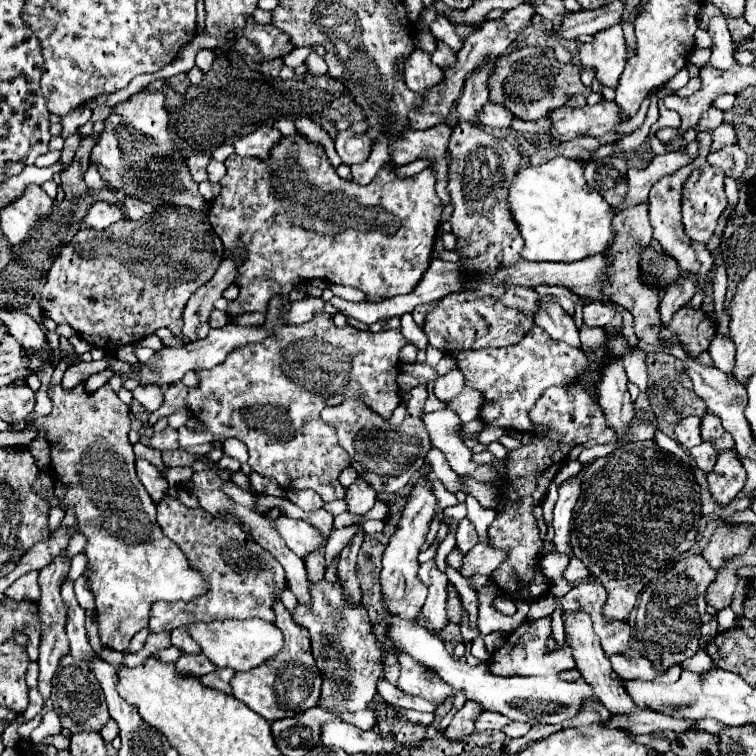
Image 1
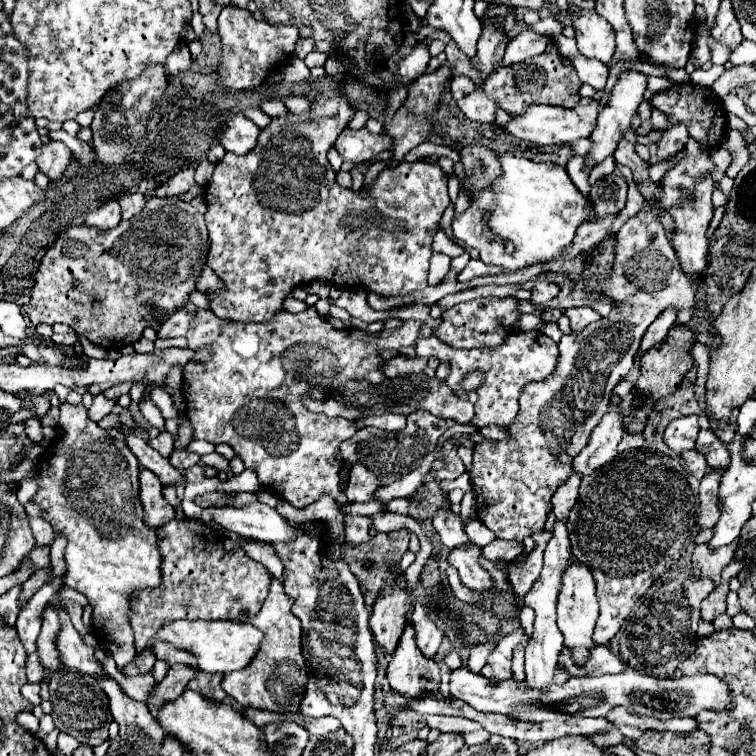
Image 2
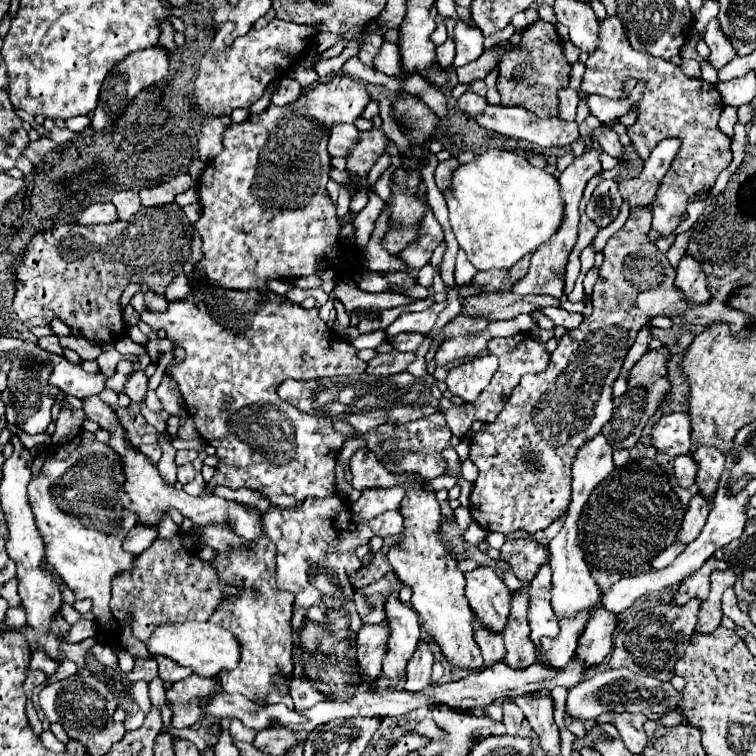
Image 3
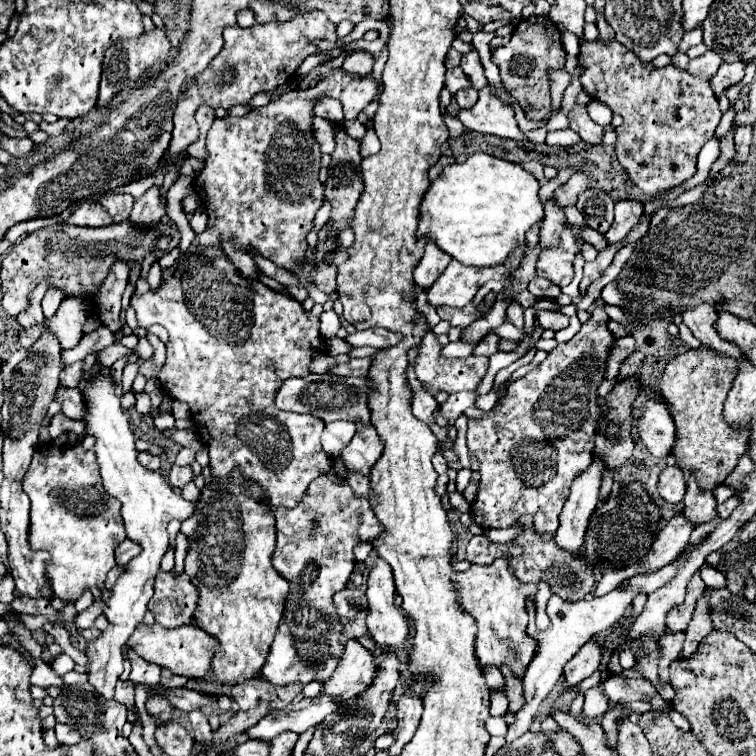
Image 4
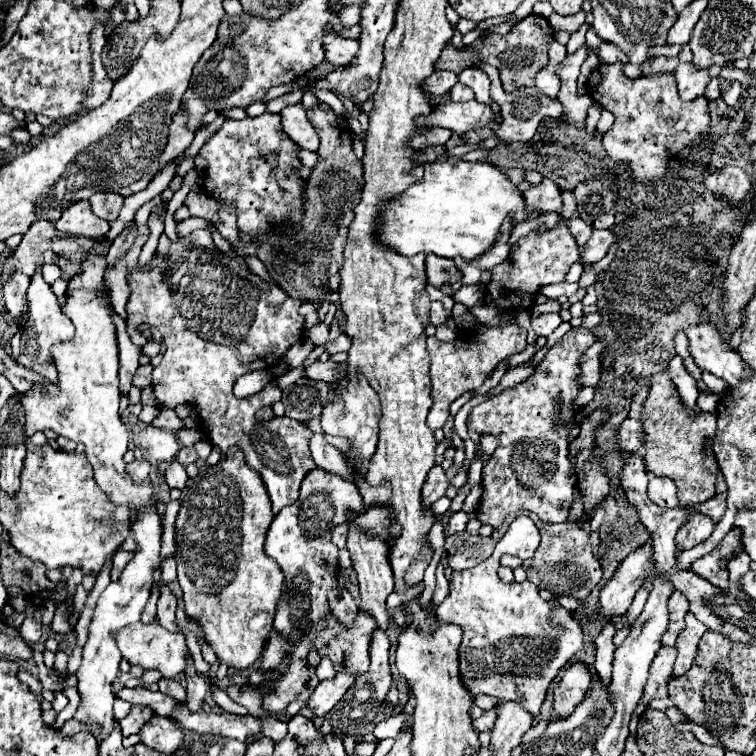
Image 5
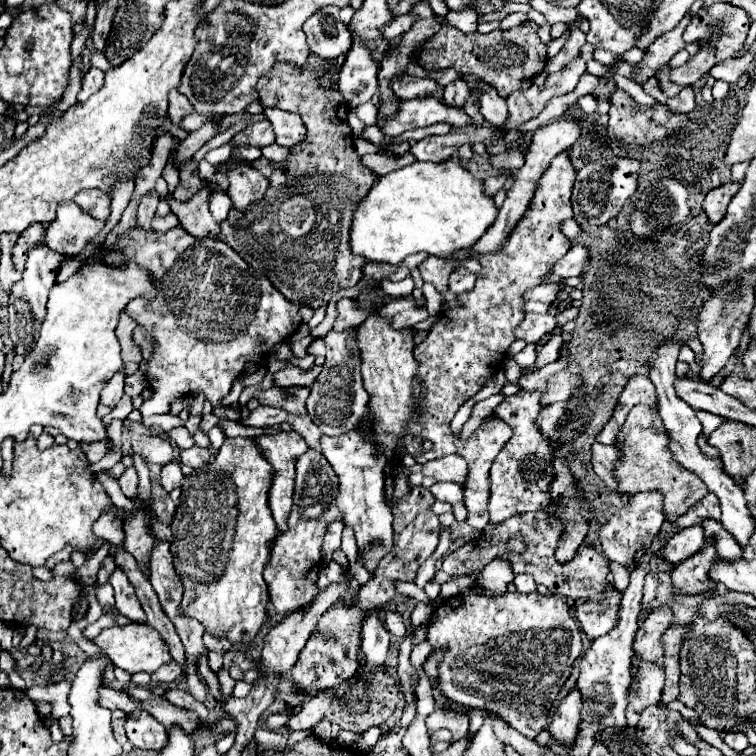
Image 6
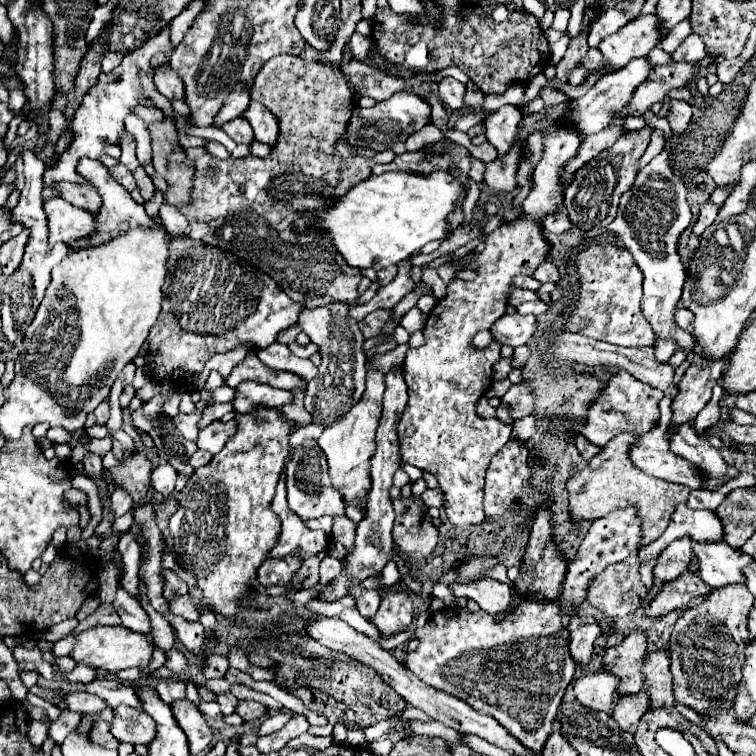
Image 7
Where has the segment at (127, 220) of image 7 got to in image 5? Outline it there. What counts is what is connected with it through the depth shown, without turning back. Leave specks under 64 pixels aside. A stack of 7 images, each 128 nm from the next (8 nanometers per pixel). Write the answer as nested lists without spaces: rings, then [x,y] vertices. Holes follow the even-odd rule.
[[[194,230],[188,236],[178,236],[178,240],[170,244],[170,250],[164,256],[154,256],[144,268],[138,266],[128,276],[128,284],[132,292],[126,305],[129,336],[136,336],[140,324],[150,324],[160,330],[166,344],[162,362],[152,370],[156,404],[160,408],[176,408],[178,404],[192,404],[200,408],[200,422],[208,428],[210,444],[220,448],[222,458],[226,456],[228,448],[238,446],[246,456],[246,464],[260,472],[272,500],[274,514],[278,514],[284,506],[294,504],[298,500],[300,480],[304,480],[304,476],[312,468],[316,468],[308,448],[312,432],[306,428],[306,424],[292,418],[274,418],[270,422],[256,420],[256,412],[260,408],[280,400],[280,388],[274,386],[274,380],[258,394],[242,400],[232,394],[232,386],[236,378],[246,372],[274,366],[282,358],[282,352],[302,340],[304,316],[298,314],[302,302],[292,300],[276,284],[266,282],[252,272],[246,272],[246,268],[240,266],[232,256],[214,246],[208,230]]]

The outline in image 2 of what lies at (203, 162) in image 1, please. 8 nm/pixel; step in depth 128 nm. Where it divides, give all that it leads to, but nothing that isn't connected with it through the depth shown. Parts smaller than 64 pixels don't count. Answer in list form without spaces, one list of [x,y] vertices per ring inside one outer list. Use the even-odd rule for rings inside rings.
[[[186,168],[186,170],[180,170],[178,174],[174,174],[168,182],[160,184],[160,186],[154,190],[154,196],[158,196],[158,198],[180,196],[180,194],[188,192],[194,184],[196,184],[196,182],[194,182],[194,168]]]

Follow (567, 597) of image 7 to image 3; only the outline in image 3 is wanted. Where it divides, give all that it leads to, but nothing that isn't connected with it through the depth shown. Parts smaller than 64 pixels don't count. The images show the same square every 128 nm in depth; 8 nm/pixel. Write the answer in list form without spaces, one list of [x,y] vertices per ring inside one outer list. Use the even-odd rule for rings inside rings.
[[[684,454],[674,458],[674,478],[682,488],[692,488],[696,476],[696,462],[692,456]]]

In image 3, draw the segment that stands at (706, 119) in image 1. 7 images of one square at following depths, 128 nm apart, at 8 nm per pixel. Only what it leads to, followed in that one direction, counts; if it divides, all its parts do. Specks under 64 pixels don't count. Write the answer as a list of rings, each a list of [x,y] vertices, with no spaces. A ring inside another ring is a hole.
[[[644,206],[640,208],[640,212],[632,212],[622,230],[612,234],[612,238],[604,246],[604,262],[600,266],[600,278],[592,294],[592,314],[582,320],[576,330],[568,330],[560,338],[558,348],[550,354],[546,370],[522,376],[500,416],[472,434],[470,456],[472,464],[478,466],[480,474],[474,482],[474,490],[470,496],[470,514],[474,522],[478,522],[484,530],[510,534],[522,528],[526,532],[536,532],[544,530],[544,526],[550,526],[560,516],[564,516],[570,500],[572,460],[580,446],[592,440],[612,418],[612,384],[620,374],[624,356],[634,342],[638,330],[646,326],[650,318],[660,314],[680,316],[692,324],[702,326],[726,322],[732,336],[738,336],[752,326],[752,316],[734,310],[718,300],[710,300],[708,304],[704,304],[704,308],[696,308],[696,312],[684,312],[684,300],[680,300],[680,292],[674,290],[676,272],[672,270],[668,258],[656,248],[656,244],[648,242],[646,238],[646,232],[652,228],[650,218],[650,208]]]

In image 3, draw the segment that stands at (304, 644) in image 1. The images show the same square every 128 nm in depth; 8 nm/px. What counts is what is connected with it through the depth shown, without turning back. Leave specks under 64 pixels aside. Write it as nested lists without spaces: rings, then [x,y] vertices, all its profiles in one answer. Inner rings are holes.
[[[200,526],[198,536],[200,544],[206,544],[216,552],[212,568],[216,568],[218,576],[228,576],[228,580],[238,588],[238,594],[234,598],[224,598],[208,618],[208,622],[226,628],[236,636],[236,640],[240,640],[238,666],[234,670],[224,670],[218,676],[222,690],[228,694],[238,692],[250,700],[268,700],[268,704],[280,702],[294,708],[286,682],[286,674],[292,672],[290,618],[294,596],[276,586],[276,546],[266,534],[260,534],[256,540],[244,540],[222,526]]]

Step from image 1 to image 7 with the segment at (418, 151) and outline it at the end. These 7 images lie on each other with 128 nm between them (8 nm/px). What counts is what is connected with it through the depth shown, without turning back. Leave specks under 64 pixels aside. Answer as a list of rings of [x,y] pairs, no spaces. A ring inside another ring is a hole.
[[[250,102],[248,110],[244,112],[244,118],[254,128],[254,140],[264,144],[274,144],[278,136],[278,120],[274,114],[268,112],[260,102]]]

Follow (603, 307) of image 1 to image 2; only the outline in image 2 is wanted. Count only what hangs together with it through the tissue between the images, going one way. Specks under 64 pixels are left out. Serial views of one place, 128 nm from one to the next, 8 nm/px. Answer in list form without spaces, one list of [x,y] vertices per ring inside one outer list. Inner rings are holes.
[[[582,306],[582,308],[570,308],[570,310],[562,310],[564,316],[568,316],[570,320],[570,328],[586,328],[590,322],[600,320],[602,316],[598,312],[594,312],[590,306]]]

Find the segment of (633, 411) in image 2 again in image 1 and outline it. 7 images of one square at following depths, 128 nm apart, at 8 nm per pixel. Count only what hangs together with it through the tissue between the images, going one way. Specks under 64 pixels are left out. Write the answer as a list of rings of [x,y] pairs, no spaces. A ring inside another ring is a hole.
[[[684,306],[660,332],[660,340],[670,342],[672,338],[678,338],[690,358],[698,358],[708,348],[708,340],[712,340],[712,322],[704,316],[704,312]]]

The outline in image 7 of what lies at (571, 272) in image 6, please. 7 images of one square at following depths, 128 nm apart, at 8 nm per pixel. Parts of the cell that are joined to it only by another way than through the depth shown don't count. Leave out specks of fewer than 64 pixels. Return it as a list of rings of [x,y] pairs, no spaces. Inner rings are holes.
[[[546,262],[546,264],[540,264],[536,268],[536,272],[532,274],[532,278],[536,278],[538,282],[558,282],[560,280],[560,274],[558,274],[558,266],[552,264],[552,262]]]

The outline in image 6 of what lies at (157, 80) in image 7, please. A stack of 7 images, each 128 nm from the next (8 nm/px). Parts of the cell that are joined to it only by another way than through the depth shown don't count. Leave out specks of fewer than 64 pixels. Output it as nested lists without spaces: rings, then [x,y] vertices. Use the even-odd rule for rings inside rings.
[[[172,89],[169,92],[169,108],[168,114],[170,120],[176,124],[176,126],[180,126],[180,122],[182,122],[182,118],[186,116],[186,114],[190,114],[192,112],[192,106],[188,104],[188,100],[184,100],[184,96],[180,96],[178,94],[177,89]]]

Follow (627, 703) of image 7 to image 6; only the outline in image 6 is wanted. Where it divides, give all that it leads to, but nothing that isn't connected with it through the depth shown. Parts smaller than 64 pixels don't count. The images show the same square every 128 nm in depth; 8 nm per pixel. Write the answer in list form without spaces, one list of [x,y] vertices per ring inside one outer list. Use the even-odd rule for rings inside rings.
[[[646,664],[642,670],[638,670],[638,682],[630,686],[626,706],[626,718],[630,728],[636,728],[640,712],[644,708],[660,702],[662,688],[664,688],[664,672],[660,672],[658,664]]]

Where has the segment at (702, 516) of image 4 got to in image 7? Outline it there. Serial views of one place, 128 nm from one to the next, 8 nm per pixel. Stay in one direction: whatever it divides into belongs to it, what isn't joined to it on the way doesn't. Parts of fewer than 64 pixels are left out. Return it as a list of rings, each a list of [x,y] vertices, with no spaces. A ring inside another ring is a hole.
[[[678,538],[672,544],[668,544],[662,554],[658,556],[658,562],[654,566],[654,580],[670,582],[678,578],[680,574],[688,572],[688,566],[692,562],[692,540],[690,538]]]

